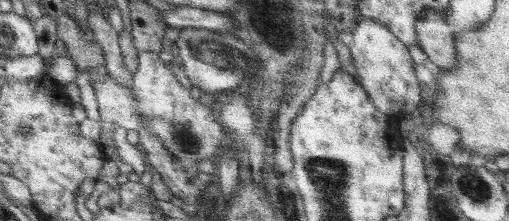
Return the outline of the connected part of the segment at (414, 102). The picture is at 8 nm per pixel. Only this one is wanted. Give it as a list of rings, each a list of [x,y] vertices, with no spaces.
[[[360,18],[352,36],[353,42],[349,50],[356,70],[355,78],[374,107],[387,115],[408,117],[413,115],[412,110],[420,110],[423,85],[414,72],[415,62],[408,47],[390,29],[374,19]]]

